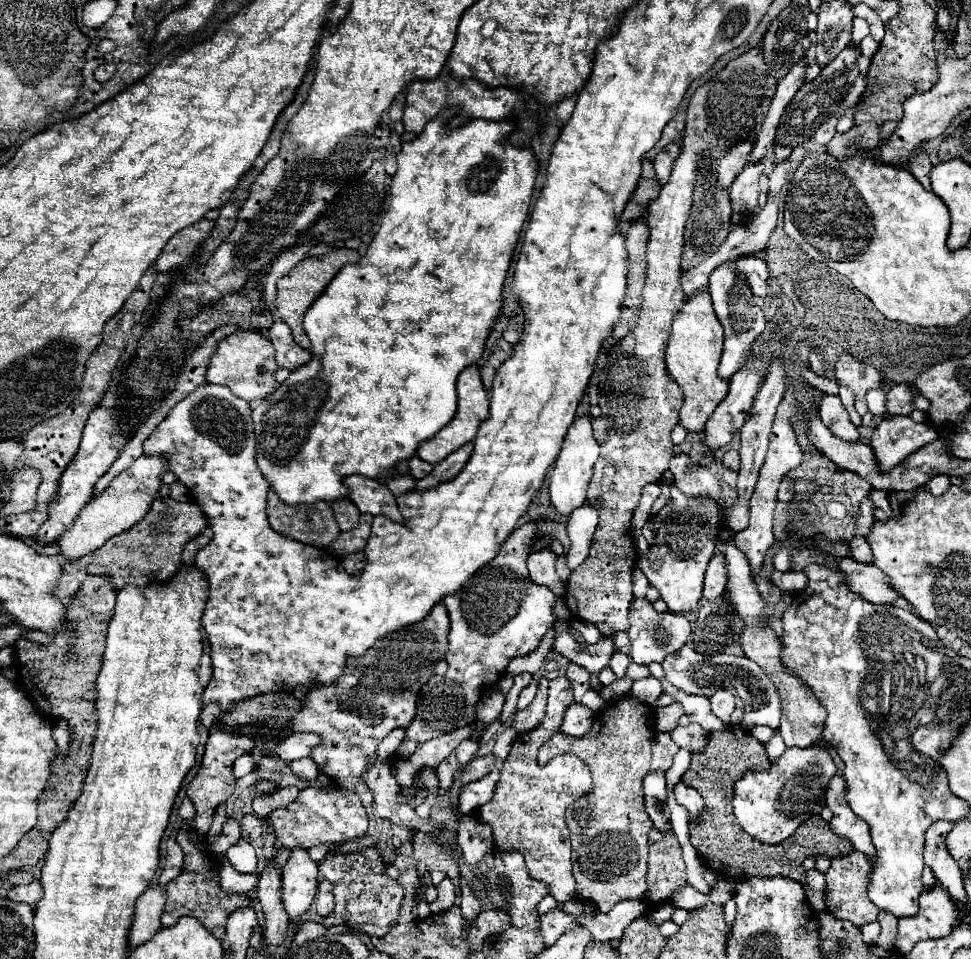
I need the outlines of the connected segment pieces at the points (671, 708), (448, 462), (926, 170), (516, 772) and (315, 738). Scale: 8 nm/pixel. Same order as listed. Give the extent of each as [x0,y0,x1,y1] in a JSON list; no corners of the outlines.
[[656,703,684,733],[416,445,472,491],[908,153,932,191],[474,677,592,905],[276,733,322,763]]

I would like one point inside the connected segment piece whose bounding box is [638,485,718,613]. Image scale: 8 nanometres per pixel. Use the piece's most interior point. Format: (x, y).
(675, 565)

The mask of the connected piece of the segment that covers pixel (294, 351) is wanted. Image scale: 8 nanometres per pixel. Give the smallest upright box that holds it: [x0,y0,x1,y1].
[268,321,310,371]

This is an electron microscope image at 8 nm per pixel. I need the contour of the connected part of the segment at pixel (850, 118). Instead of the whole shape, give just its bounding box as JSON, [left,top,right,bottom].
[836,107,856,133]

